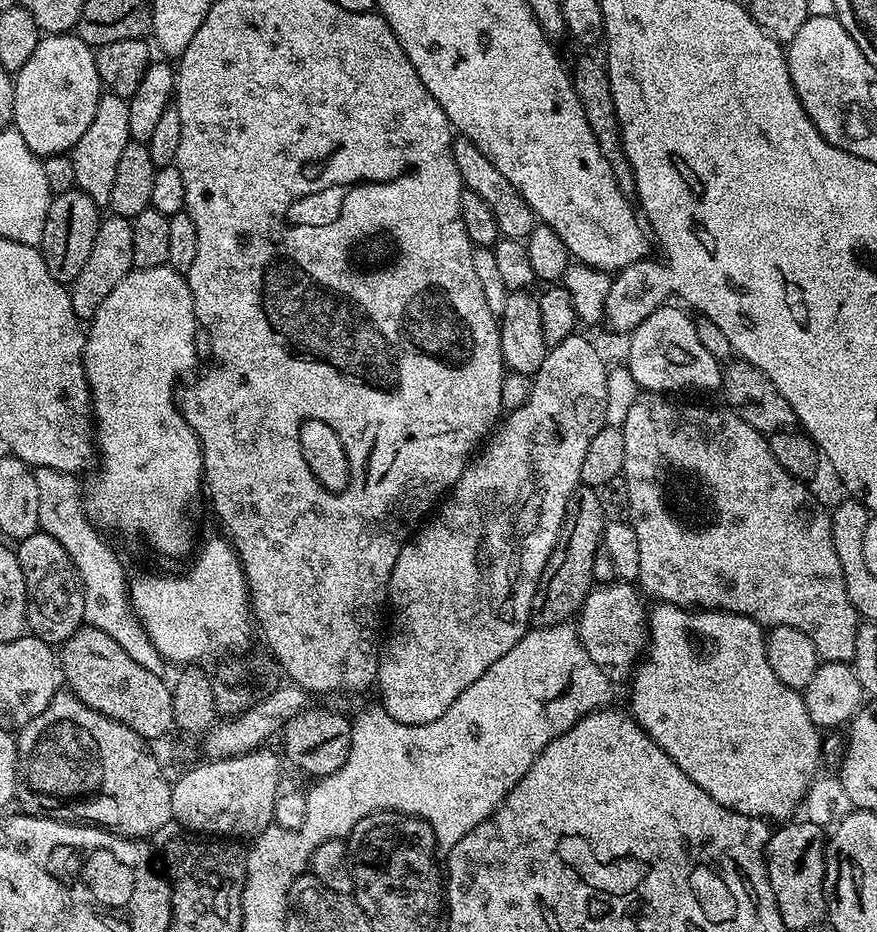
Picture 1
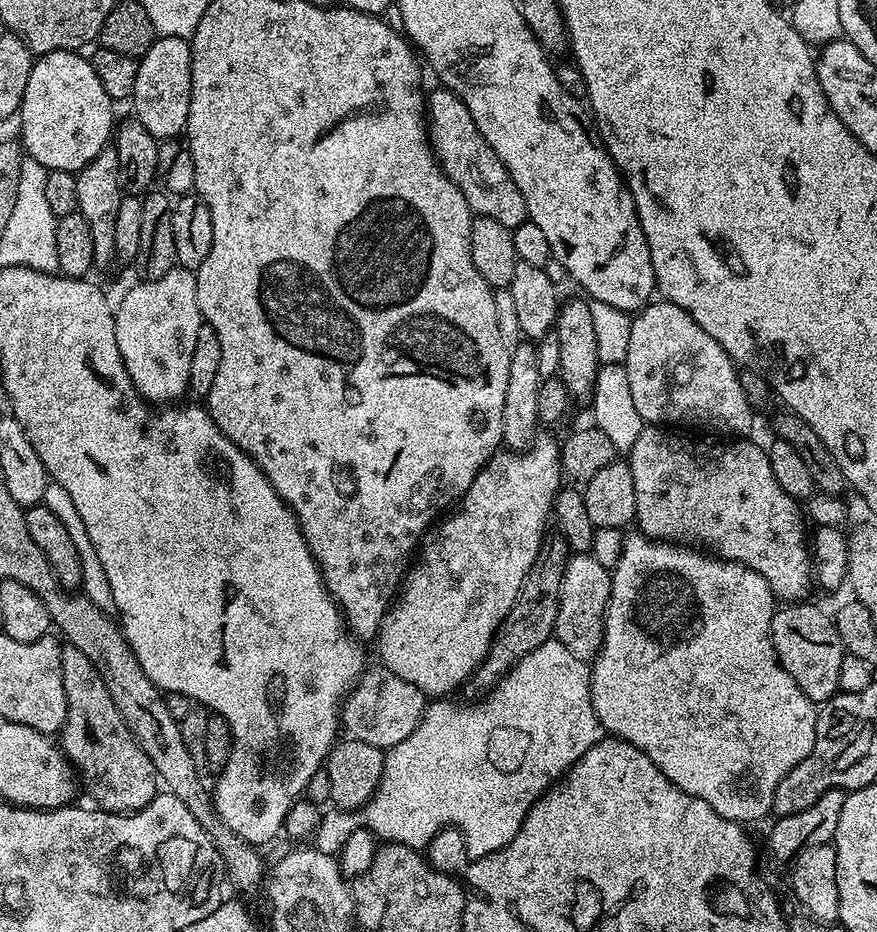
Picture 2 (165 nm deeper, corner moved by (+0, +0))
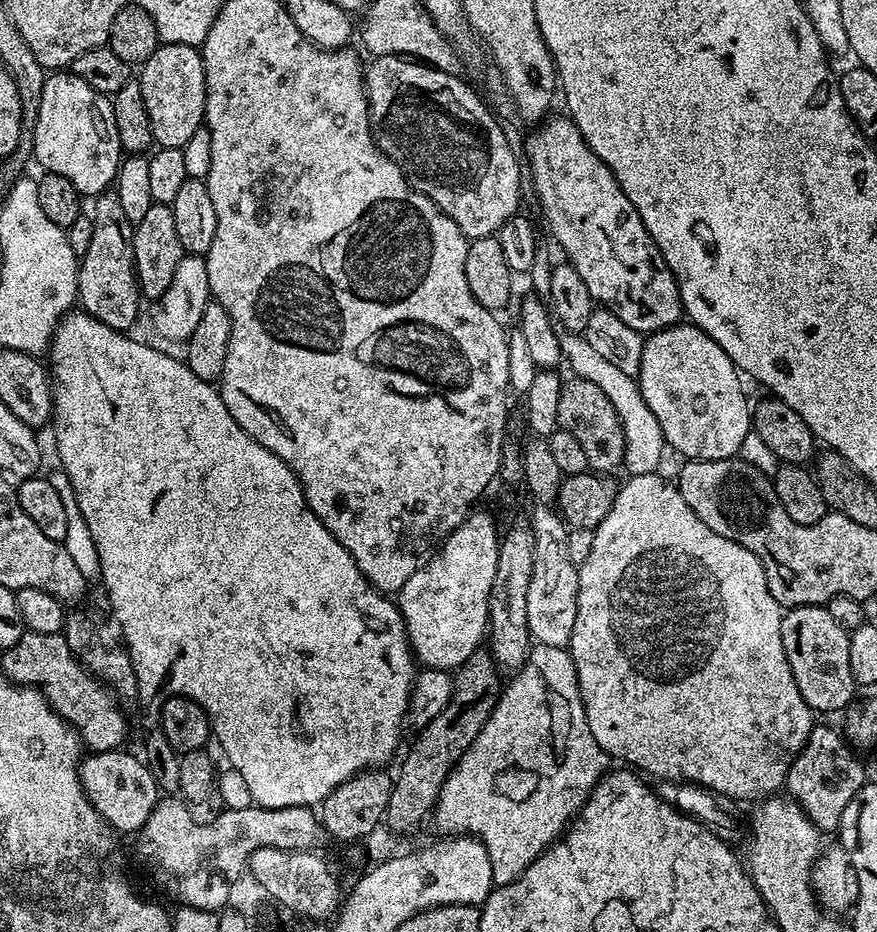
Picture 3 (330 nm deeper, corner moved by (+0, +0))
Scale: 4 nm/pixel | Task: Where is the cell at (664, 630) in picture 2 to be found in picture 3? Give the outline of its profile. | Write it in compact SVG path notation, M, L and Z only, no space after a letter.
M656 472L628 476L625 481L619 485L610 514L606 514L594 530L594 546L590 546L586 562L579 565L578 610L567 647L572 653L590 734L594 734L594 742L598 742L609 757L616 759L617 756L625 765L641 773L661 776L659 779L664 782L691 782L721 798L729 796L732 800L751 802L779 793L785 787L794 758L812 734L814 713L802 694L798 694L790 662L786 662L786 650L782 650L782 609L778 602L774 602L774 594L770 594L766 586L762 562L750 554L746 546L738 546L738 542L714 534L714 530L710 530L710 526L706 526L690 506L686 506L686 498L682 498L673 481L671 484L663 480Z

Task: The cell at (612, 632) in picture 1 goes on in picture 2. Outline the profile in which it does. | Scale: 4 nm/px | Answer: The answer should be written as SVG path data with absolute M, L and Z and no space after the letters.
M572 554L568 557L568 566L564 569L564 577L562 578L562 586L560 587L560 601L558 602L558 616L556 618L555 639L562 642L562 646L566 646L566 650L570 650L570 654L574 654L574 658L582 658L589 662L595 660L596 653L600 651L602 642L604 641L604 611L608 608L608 599L610 599L610 586L612 585L611 571L596 561L590 554Z

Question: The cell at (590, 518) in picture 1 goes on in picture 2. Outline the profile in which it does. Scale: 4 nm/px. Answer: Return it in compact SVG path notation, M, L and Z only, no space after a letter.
M563 538L555 539L547 541L540 559L532 567L530 574L526 574L522 590L514 606L510 606L510 614L506 614L506 618L498 626L496 635L492 637L492 645L486 658L476 667L472 679L467 681L466 689L468 688L469 694L472 695L469 697L476 698L491 692L500 678L506 675L523 656L530 654L530 650L538 650L542 642L553 639L556 631L560 587L570 555L568 541Z

